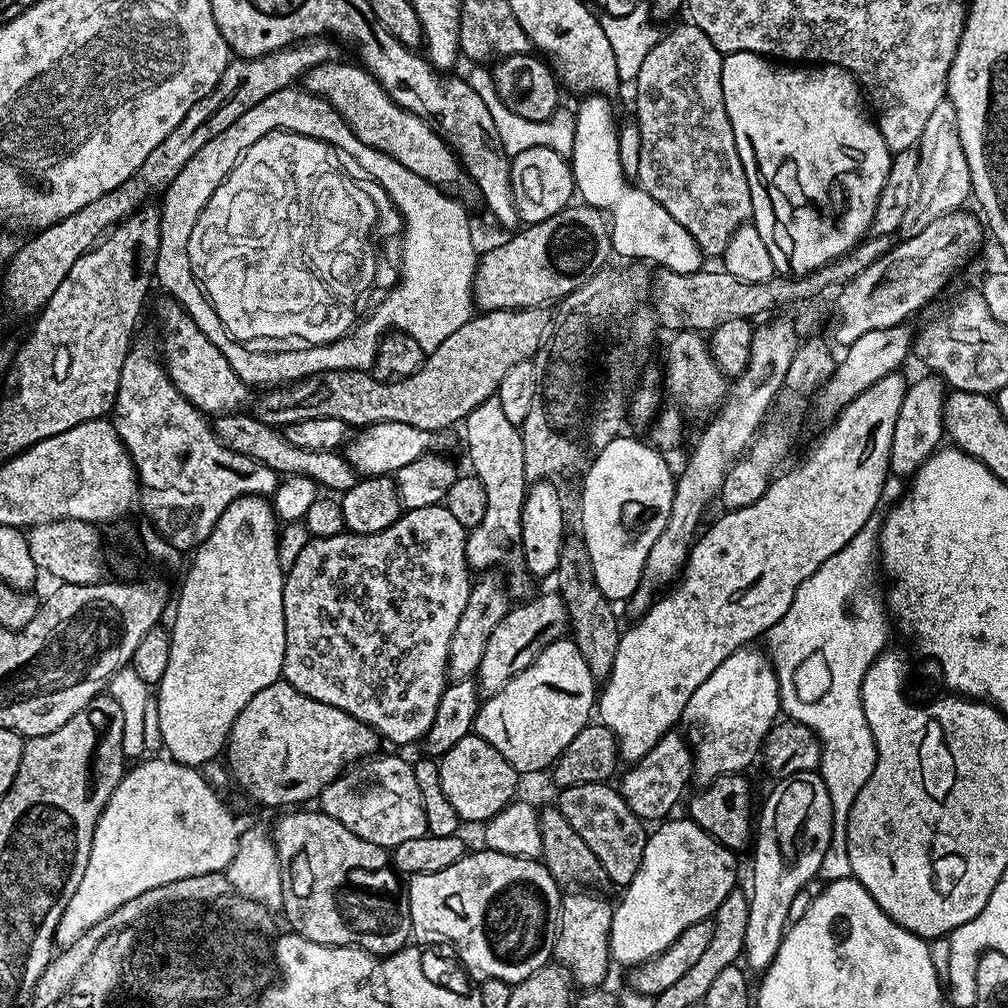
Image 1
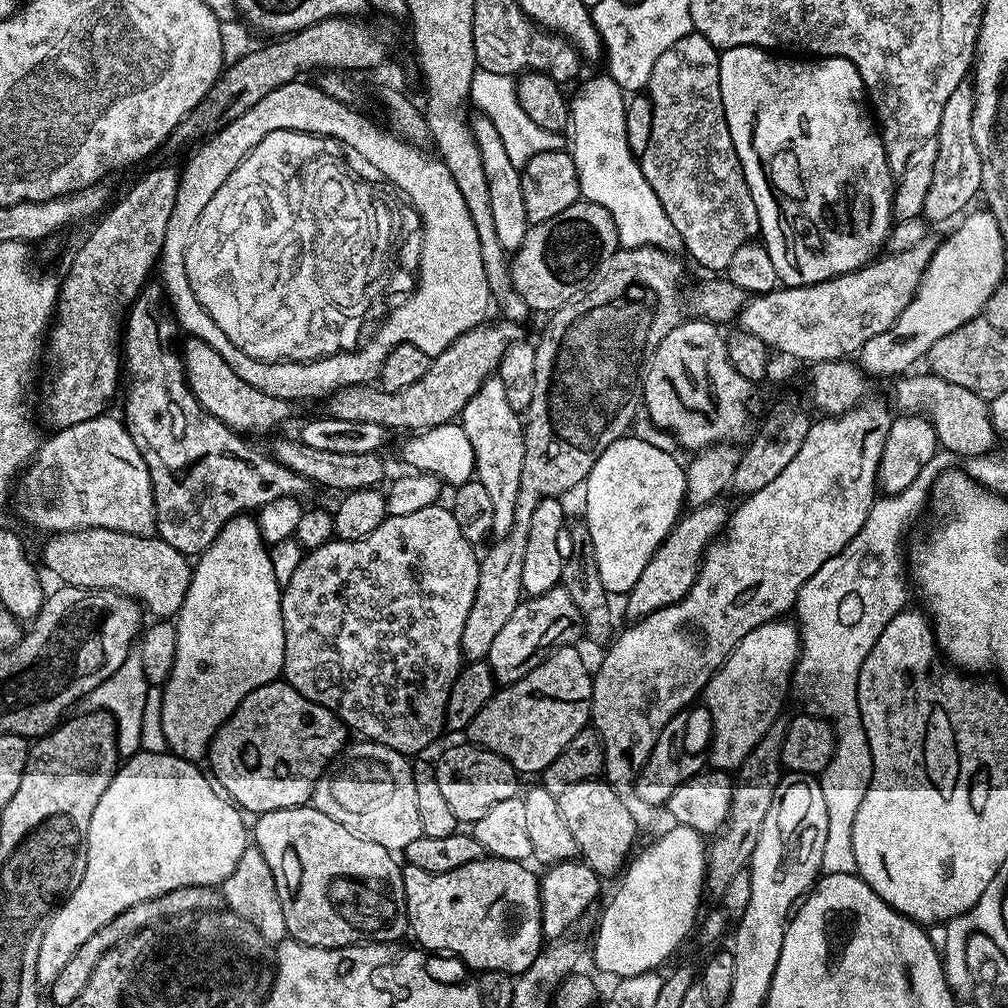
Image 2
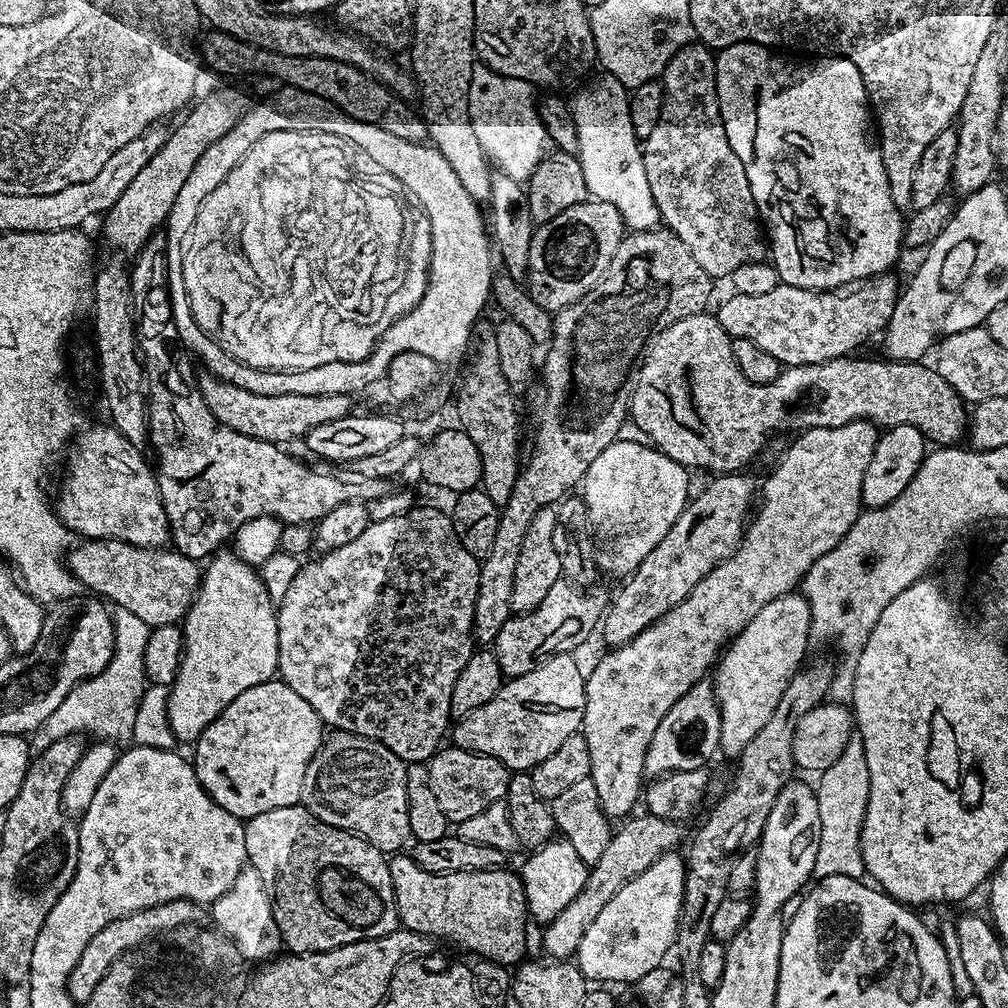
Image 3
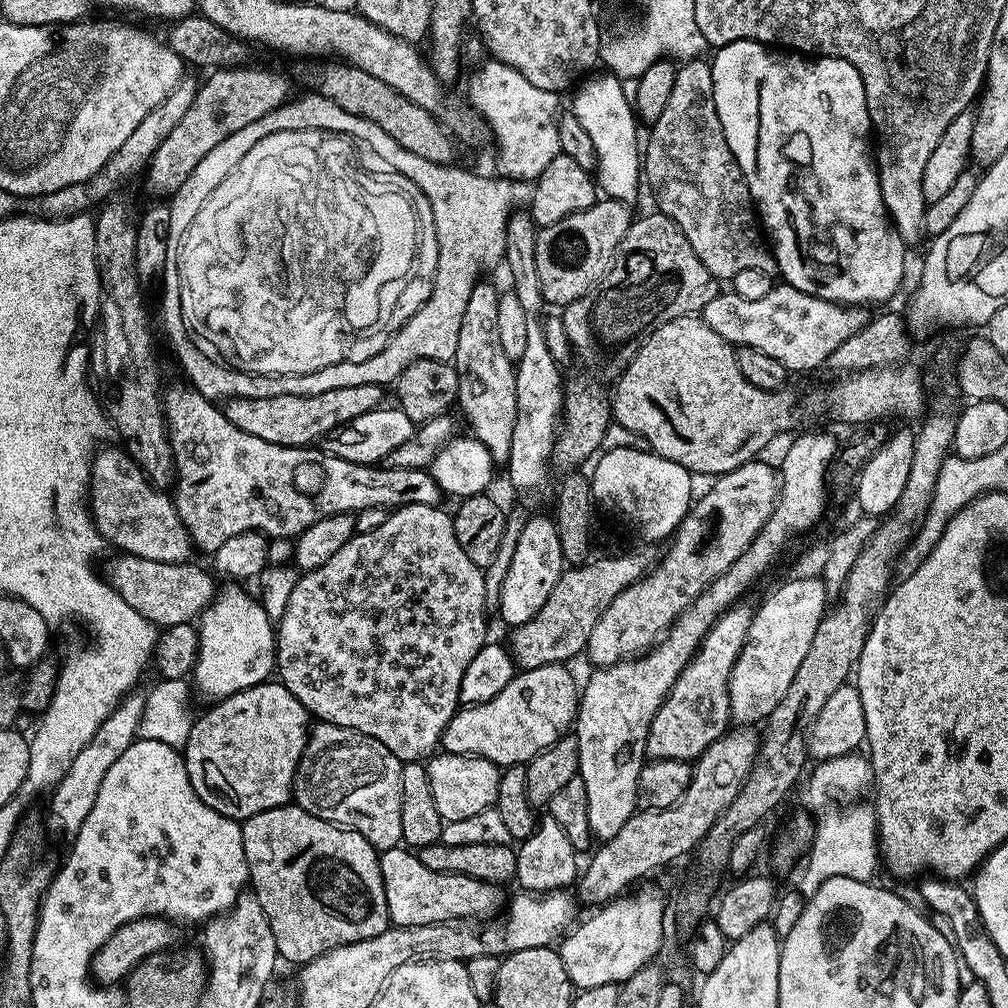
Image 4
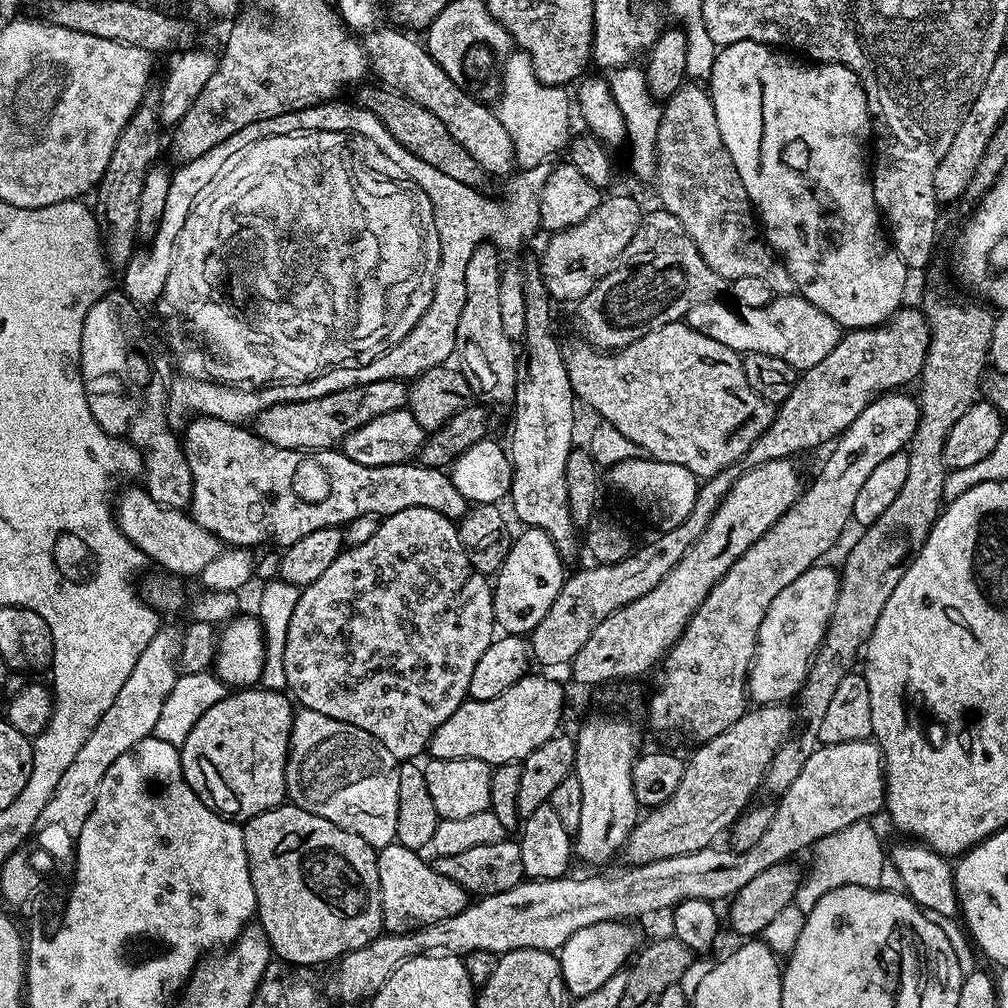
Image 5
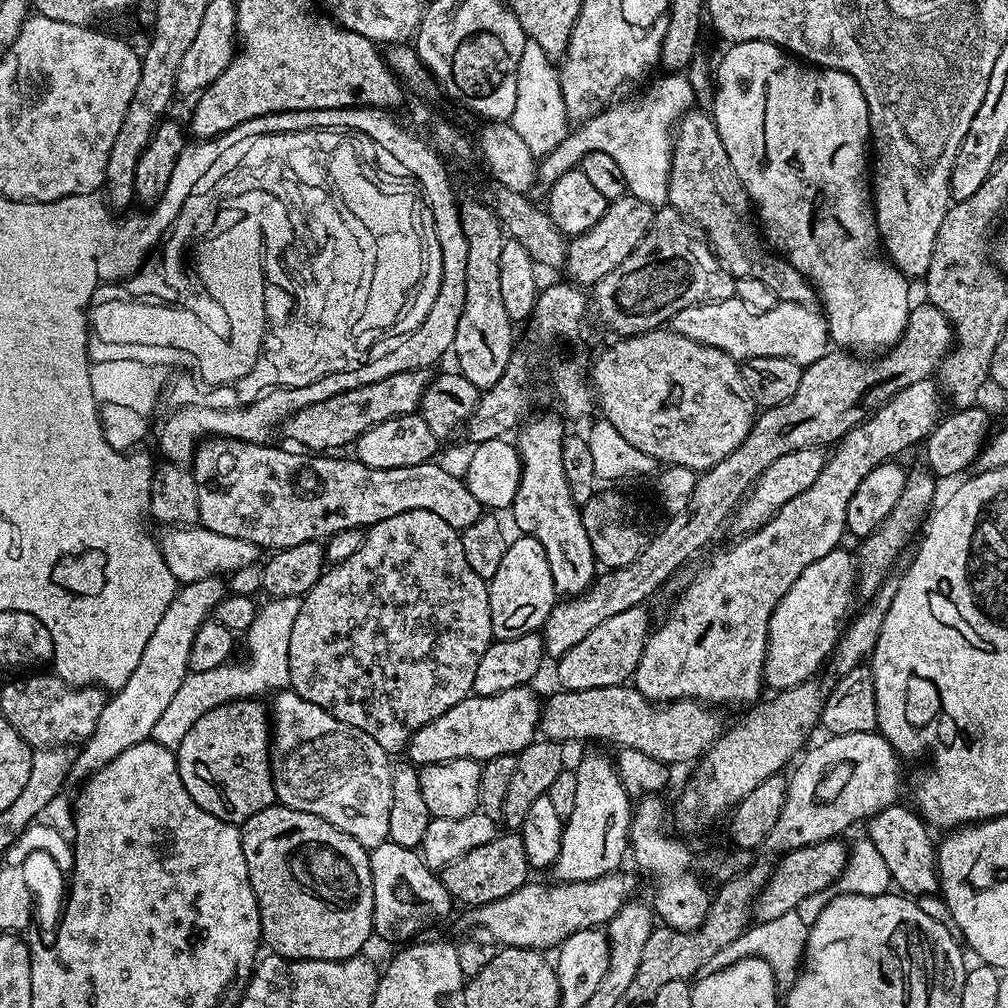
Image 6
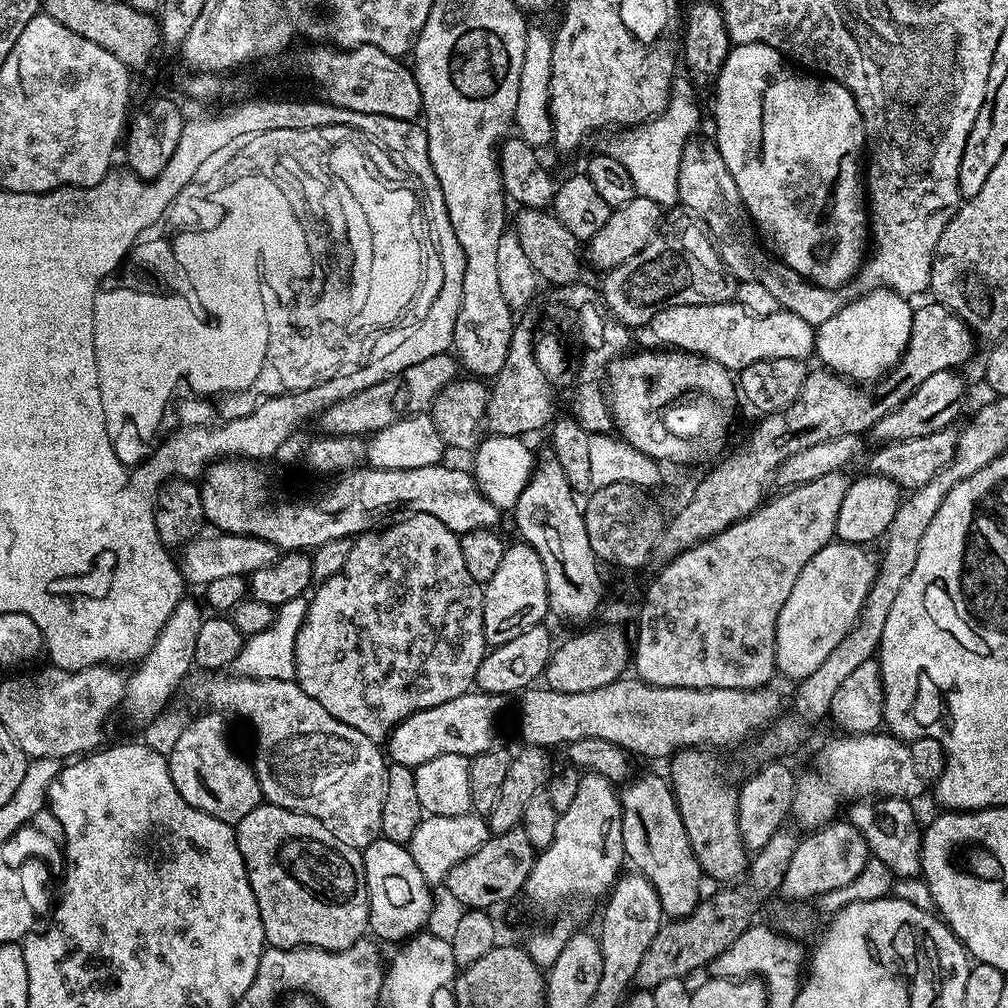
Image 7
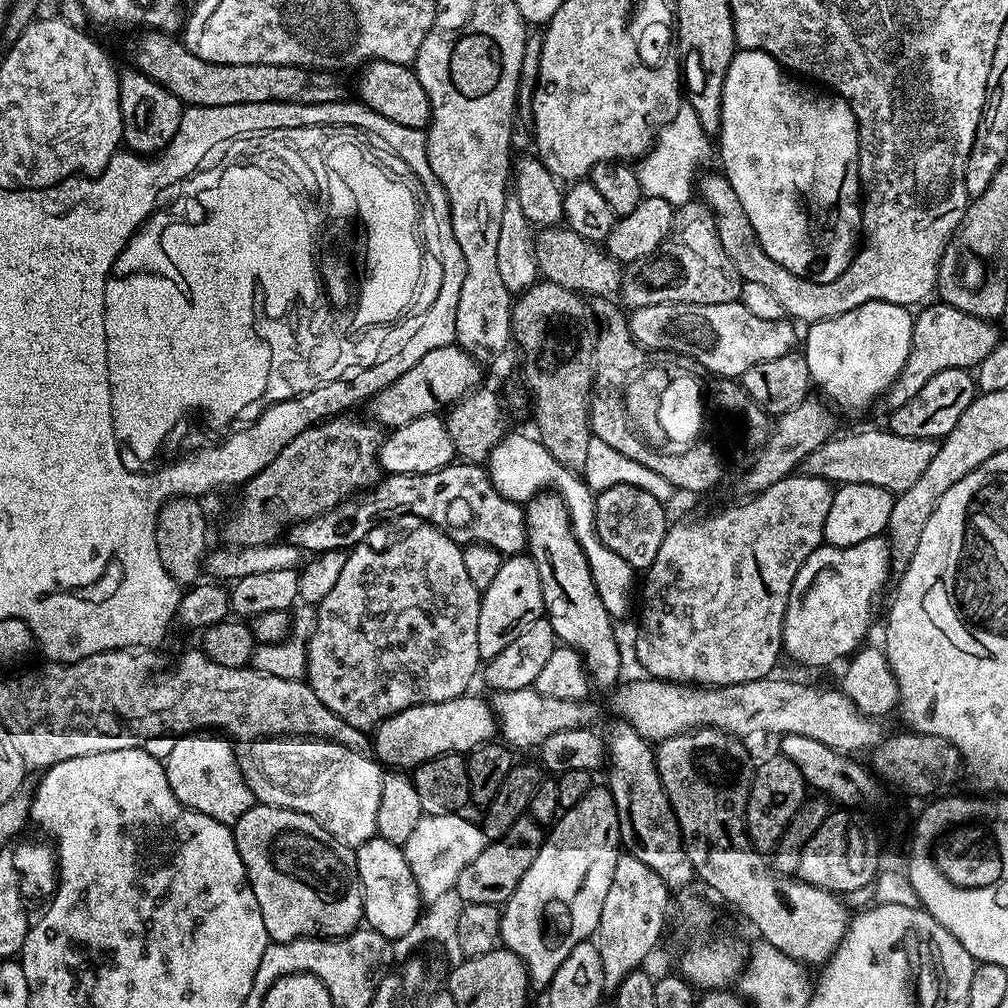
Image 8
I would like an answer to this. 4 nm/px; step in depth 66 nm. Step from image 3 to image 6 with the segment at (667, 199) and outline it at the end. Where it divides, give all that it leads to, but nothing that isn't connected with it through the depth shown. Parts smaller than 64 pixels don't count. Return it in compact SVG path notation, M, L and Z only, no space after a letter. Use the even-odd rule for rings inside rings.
M689 110L680 119L672 138L668 204L695 221L706 237L713 256L718 257L730 275L766 282L766 286L774 290L777 301L815 305L818 300L816 289L787 258L773 251L762 239L754 205L734 166L730 166L730 154L726 154L726 146L722 146L715 120L707 111L696 111Z

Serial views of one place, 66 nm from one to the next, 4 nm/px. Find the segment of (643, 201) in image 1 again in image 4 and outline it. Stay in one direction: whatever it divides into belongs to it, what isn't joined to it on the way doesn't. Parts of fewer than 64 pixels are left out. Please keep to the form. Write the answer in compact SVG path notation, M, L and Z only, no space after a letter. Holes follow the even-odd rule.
M593 75L575 89L571 115L582 122L582 130L586 130L586 134L590 134L590 142L594 142L594 179L599 191L613 200L632 202L640 184L642 188L642 144L636 141L638 120L620 77L603 75Z

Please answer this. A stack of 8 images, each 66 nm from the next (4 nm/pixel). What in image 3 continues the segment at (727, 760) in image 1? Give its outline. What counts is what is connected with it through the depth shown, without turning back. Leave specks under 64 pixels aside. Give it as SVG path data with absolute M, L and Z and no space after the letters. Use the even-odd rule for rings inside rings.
M799 591L762 606L752 621L723 649L714 668L716 701L720 703L720 752L738 758L754 734L766 726L786 686L805 663L812 619L808 600Z

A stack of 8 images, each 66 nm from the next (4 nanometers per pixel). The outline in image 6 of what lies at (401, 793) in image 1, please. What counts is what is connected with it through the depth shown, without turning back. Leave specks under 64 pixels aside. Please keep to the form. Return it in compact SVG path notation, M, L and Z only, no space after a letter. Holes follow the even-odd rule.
M281 690L275 693L273 700L276 701L270 704L270 724L272 727L270 732L270 767L272 769L272 785L276 791L276 800L283 807L302 810L306 814L314 814L318 818L330 822L330 826L350 834L350 838L357 840L366 849L371 850L378 847L379 844L383 844L388 839L388 831L390 830L393 761L390 759L389 753L384 752L382 746L378 746L378 742L374 742L374 738L370 738L370 734L366 734L354 726L346 726L346 722L338 722L338 718L334 718L329 712L322 710L322 706L314 706L314 702L306 702L306 698L302 698L294 691Z

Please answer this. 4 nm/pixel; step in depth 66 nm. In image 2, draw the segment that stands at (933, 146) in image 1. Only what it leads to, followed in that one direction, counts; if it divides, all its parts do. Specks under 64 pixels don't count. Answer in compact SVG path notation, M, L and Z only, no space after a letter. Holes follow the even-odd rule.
M961 86L950 95L949 101L942 109L941 124L934 137L938 146L938 159L934 162L934 179L930 181L930 191L926 194L922 213L923 219L929 222L948 220L956 215L959 217L969 207L967 204L975 196L977 199L981 195L982 158L978 158L978 146L974 146L972 133L974 96L969 89L968 92L966 89L967 87Z

